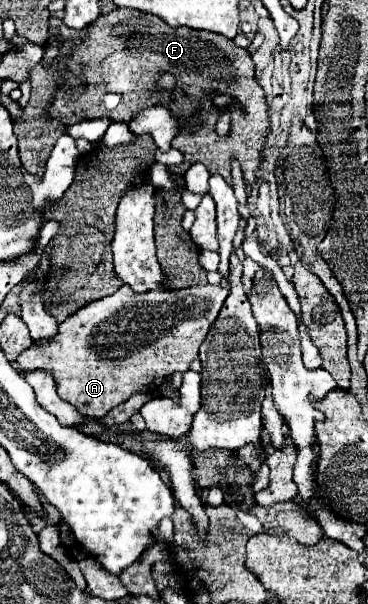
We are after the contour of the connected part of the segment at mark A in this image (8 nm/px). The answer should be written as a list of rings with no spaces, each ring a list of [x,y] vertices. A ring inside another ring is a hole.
[[[123,285],[109,297],[93,301],[67,317],[59,325],[59,333],[49,341],[37,341],[17,357],[21,371],[45,369],[51,371],[59,397],[71,403],[83,417],[105,417],[115,405],[127,401],[133,393],[153,393],[171,373],[185,373],[189,363],[197,357],[199,345],[205,339],[209,327],[219,315],[223,301],[229,295],[229,285],[197,285],[187,289],[155,289],[147,293],[133,293],[129,285]]]

